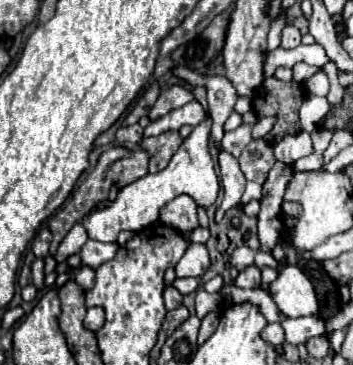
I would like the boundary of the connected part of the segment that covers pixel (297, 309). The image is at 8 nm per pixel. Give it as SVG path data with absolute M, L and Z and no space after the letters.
M284 265L268 291L286 317L318 313L318 301L310 295L310 279L300 269L294 269L294 265Z

